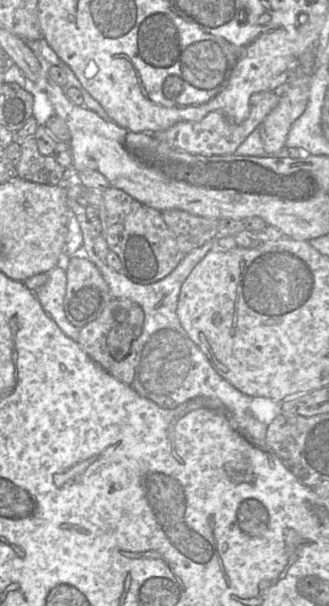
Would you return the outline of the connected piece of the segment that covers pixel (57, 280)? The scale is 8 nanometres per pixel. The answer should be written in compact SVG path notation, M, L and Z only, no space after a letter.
M58 265L46 273L48 279L34 294L43 311L69 339L77 342L79 331L66 318L64 297L66 294L66 273L63 265Z

